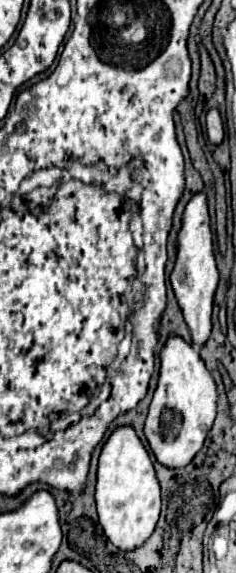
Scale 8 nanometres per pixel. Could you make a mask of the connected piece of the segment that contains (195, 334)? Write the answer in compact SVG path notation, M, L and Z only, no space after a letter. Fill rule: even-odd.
M203 191L193 193L189 203L183 209L181 229L177 233L177 257L175 267L171 273L171 287L175 299L183 311L185 323L189 325L193 345L203 345L211 331L211 309L213 309L213 295L219 283L219 273L215 267L213 257L213 235L209 227L209 213L207 213L207 197Z

